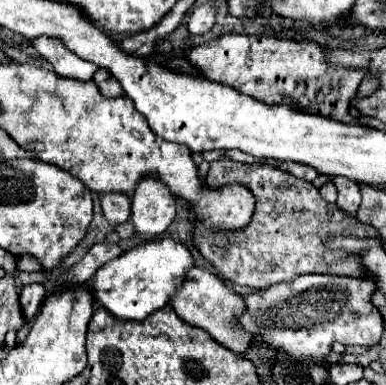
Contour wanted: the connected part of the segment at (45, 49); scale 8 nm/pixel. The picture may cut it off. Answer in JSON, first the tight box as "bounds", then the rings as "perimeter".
{"bounds":[31,37,97,81],"perimeter":[[[37,37],[37,39],[31,39],[31,43],[41,53],[41,57],[45,57],[51,63],[57,75],[77,79],[77,81],[93,79],[97,65],[89,61],[81,61],[81,57],[77,57],[75,53],[69,53],[69,49],[65,49],[59,41],[49,37]]]}

